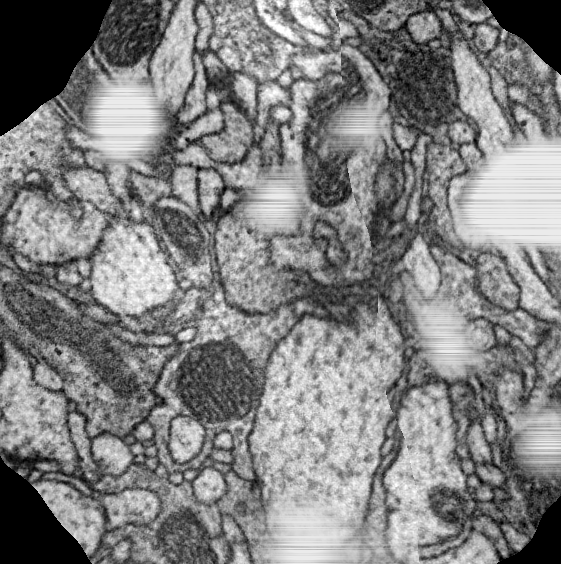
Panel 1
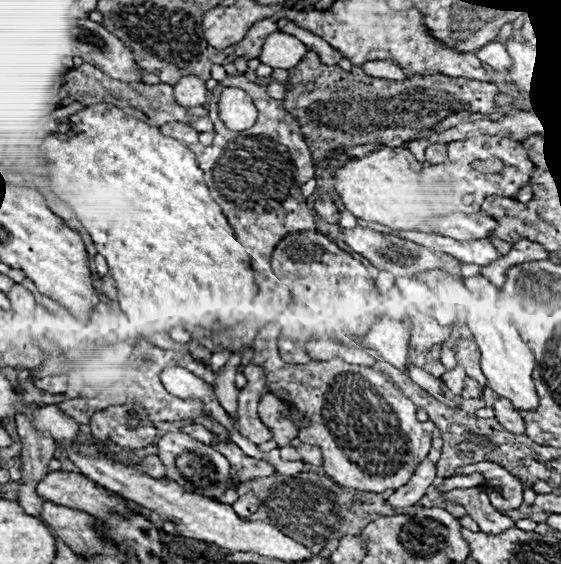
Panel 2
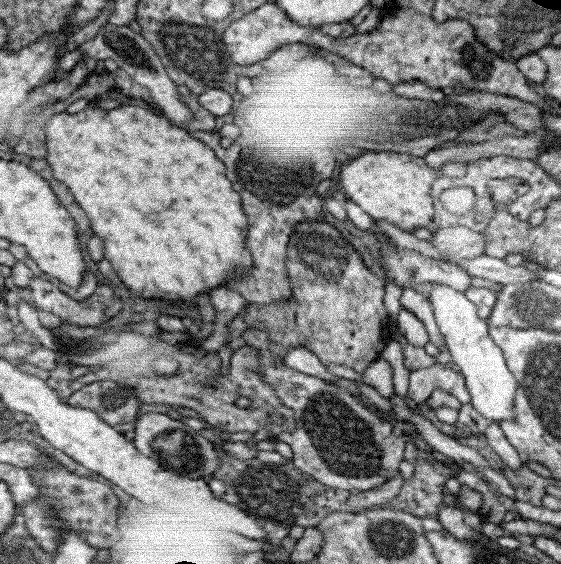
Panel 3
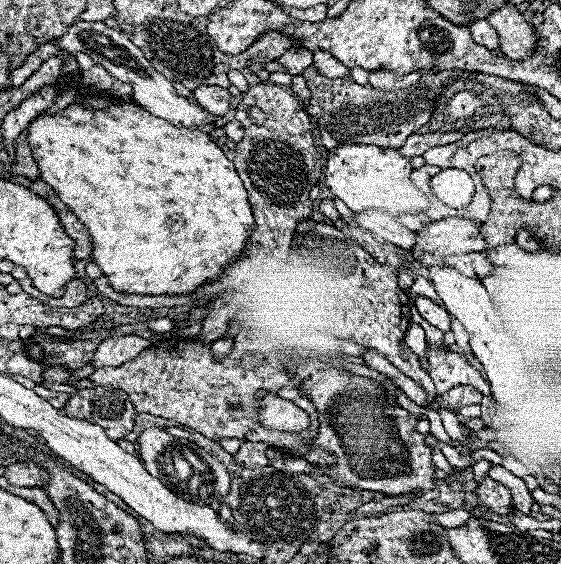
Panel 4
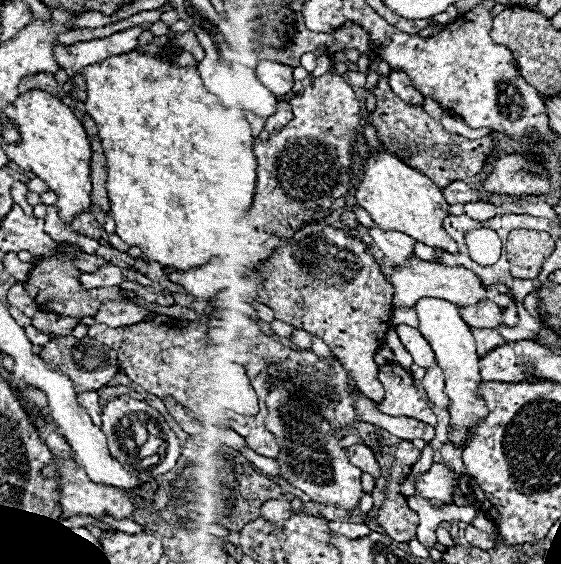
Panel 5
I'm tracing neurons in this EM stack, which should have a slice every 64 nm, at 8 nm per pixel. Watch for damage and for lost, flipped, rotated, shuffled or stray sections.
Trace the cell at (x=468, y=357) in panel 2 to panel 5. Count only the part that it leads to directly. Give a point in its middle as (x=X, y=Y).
(x=401, y=399)

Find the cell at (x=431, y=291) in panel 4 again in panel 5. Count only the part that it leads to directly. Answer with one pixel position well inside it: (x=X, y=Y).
(x=408, y=316)

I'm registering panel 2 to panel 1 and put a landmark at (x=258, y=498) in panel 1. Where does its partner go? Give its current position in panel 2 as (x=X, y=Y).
(x=138, y=119)

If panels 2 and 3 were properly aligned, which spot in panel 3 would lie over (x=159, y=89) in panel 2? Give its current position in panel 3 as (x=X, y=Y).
(x=183, y=97)

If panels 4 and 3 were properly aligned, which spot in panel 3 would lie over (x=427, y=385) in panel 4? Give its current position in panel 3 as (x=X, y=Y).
(x=401, y=399)

